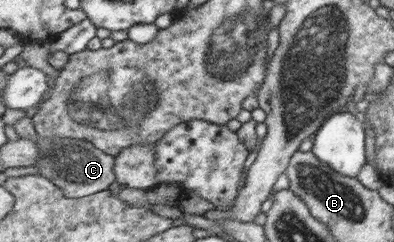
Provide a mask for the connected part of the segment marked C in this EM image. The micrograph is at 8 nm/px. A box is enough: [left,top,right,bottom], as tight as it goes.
[34,135,117,199]

